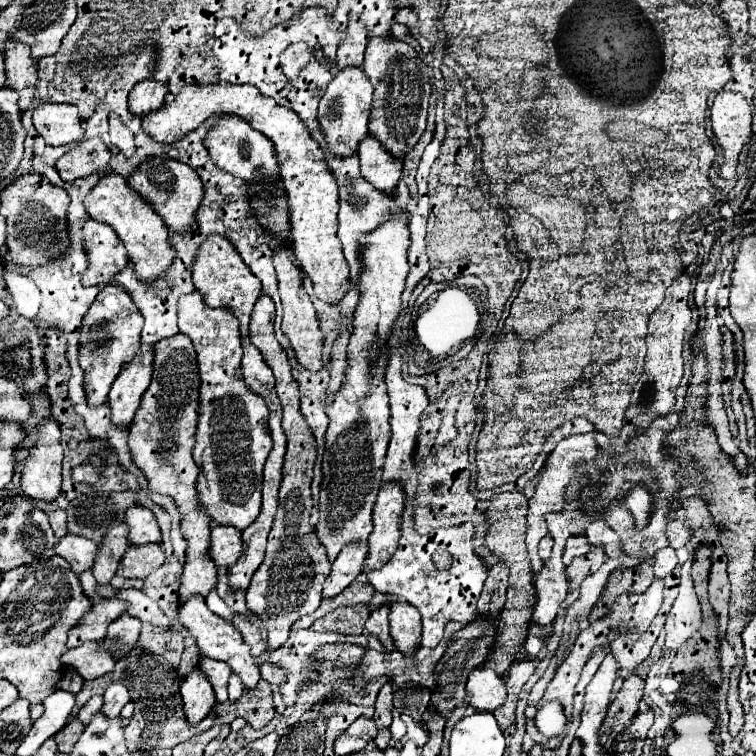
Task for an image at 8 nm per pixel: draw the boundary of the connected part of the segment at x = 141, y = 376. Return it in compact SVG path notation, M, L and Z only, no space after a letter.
M143 344L131 364L123 368L123 372L117 376L117 380L111 386L107 404L111 408L111 420L117 426L129 426L139 404L141 396L149 386L151 380L151 362L153 352L151 346Z

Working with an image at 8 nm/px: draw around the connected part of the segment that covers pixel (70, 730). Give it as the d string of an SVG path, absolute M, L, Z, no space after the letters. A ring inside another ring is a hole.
M73 718L73 720L69 720L67 724L65 724L65 728L61 728L55 736L53 736L53 740L57 742L57 748L59 748L59 752L71 752L73 750L73 746L75 746L75 742L79 740L79 736L81 736L81 732L83 732L83 722L79 720L79 718Z

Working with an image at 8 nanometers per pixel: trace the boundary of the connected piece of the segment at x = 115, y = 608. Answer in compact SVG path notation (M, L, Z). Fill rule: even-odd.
M105 598L103 602L93 604L93 608L69 630L67 646L75 648L87 640L103 640L107 626L127 612L129 604L119 598Z

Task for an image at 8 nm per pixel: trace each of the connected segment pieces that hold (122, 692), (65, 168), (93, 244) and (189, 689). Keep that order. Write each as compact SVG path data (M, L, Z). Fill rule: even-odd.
M111 684L105 690L103 698L105 698L105 704L103 704L101 712L105 712L105 716L109 716L109 718L117 718L121 708L131 700L129 690L123 684Z
M99 138L83 140L57 160L57 172L61 180L73 182L77 178L87 178L93 172L103 172L109 164L109 158L111 152Z
M89 220L83 226L89 268L83 274L83 286L99 286L115 282L115 276L129 264L129 256L115 230L107 224Z
M195 666L189 672L189 676L183 678L181 696L183 696L183 710L189 724L201 722L215 706L213 686L209 684L209 678L205 676L205 672L201 672L199 666Z

